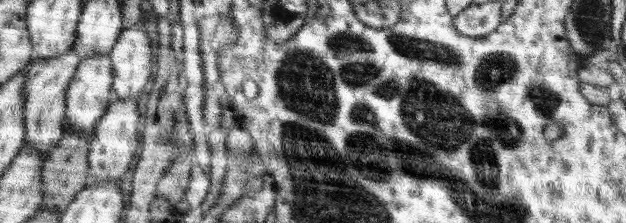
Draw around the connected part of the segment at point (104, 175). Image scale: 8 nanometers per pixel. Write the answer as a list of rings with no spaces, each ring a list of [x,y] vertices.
[[[113,98],[108,106],[106,114],[96,125],[96,134],[90,142],[90,175],[89,184],[101,183],[102,181],[120,181],[123,173],[129,169],[129,163],[135,157],[135,151],[139,147],[137,141],[137,103],[133,99]]]

